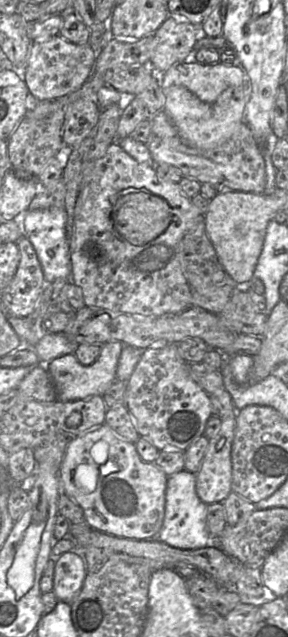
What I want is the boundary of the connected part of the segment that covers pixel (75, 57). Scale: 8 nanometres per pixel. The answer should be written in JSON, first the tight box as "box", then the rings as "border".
{"box":[21,35,96,100],"border":[[[61,35],[33,42],[21,74],[29,93],[37,100],[53,100],[78,91],[89,79],[96,62],[90,44],[74,44]]]}

